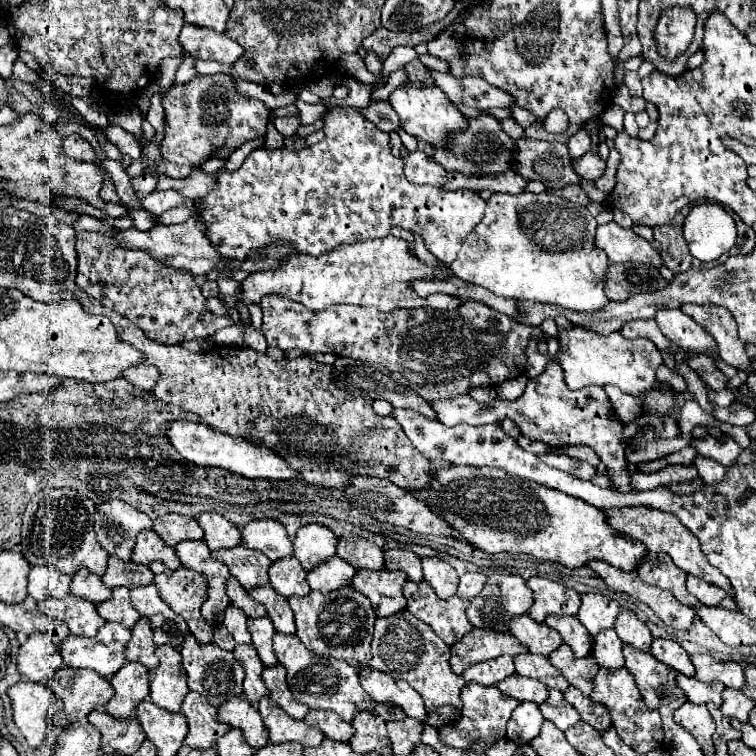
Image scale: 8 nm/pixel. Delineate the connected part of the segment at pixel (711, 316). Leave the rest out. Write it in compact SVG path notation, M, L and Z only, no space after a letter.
M682 305L684 313L688 313L696 323L700 323L718 343L720 357L736 367L738 371L746 371L754 367L754 359L746 353L746 343L738 337L736 321L726 307L718 305Z

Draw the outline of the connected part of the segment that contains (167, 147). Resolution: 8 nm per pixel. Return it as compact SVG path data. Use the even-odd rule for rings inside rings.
M216 73L194 77L186 85L174 85L162 99L164 107L164 139L162 155L176 165L200 167L208 159L228 159L242 143L266 137L270 113L262 101L240 97L234 91L230 75Z

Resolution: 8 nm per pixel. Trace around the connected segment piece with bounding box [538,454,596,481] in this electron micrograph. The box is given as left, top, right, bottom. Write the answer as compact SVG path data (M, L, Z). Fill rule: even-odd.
M545 454L538 456L543 462L556 469L575 476L579 479L590 481L596 469L585 461L579 461L567 455Z

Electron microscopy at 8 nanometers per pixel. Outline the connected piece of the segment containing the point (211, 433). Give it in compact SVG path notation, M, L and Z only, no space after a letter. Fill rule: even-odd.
M176 419L172 423L166 423L166 437L186 461L196 463L198 467L230 469L232 473L238 473L248 479L290 479L290 477L294 477L294 471L274 451L260 447L260 445L252 445L240 437L230 437L224 433L218 433L214 429L208 429L202 423Z

